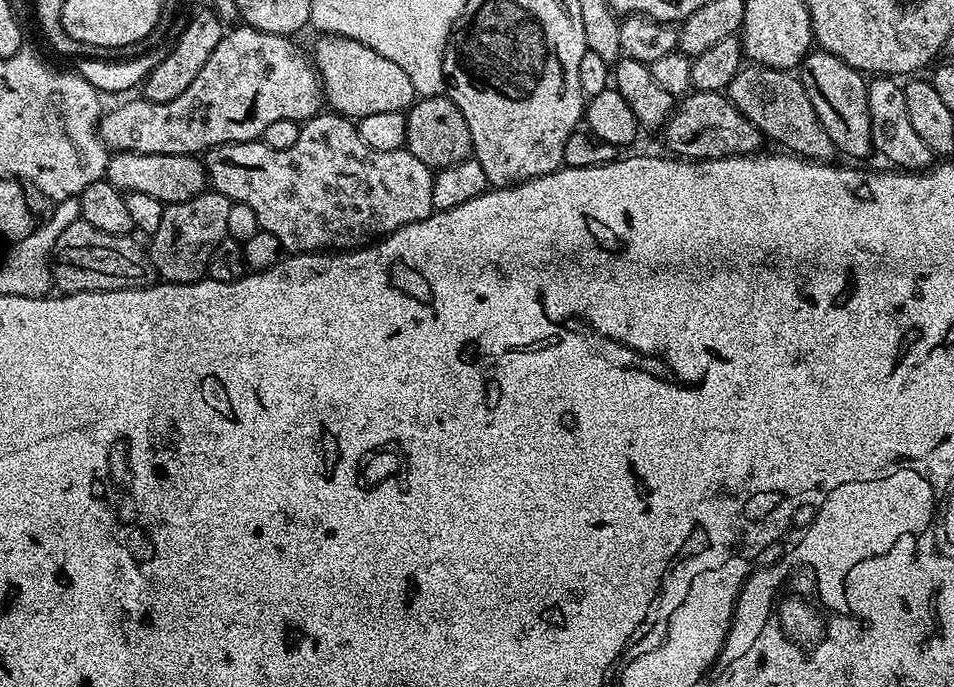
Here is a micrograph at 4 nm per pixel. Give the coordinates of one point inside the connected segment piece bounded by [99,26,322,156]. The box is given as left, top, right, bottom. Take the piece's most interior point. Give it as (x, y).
(254, 78)

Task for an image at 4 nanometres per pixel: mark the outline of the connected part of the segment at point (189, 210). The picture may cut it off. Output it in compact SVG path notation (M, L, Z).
M205 190L186 202L165 207L161 225L150 236L150 259L161 281L170 284L192 284L196 280L205 279L214 246L218 246L218 242L222 242L228 235L226 222L232 203L233 201L220 192Z

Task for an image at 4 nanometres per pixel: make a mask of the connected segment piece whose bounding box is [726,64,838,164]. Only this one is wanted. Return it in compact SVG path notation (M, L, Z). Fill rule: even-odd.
M762 64L741 67L739 74L728 83L726 95L765 137L777 140L784 147L781 149L818 164L831 164L837 159L834 142L830 142L826 126L822 126L818 114L814 114L810 94L806 94L806 86L795 71L766 68Z

